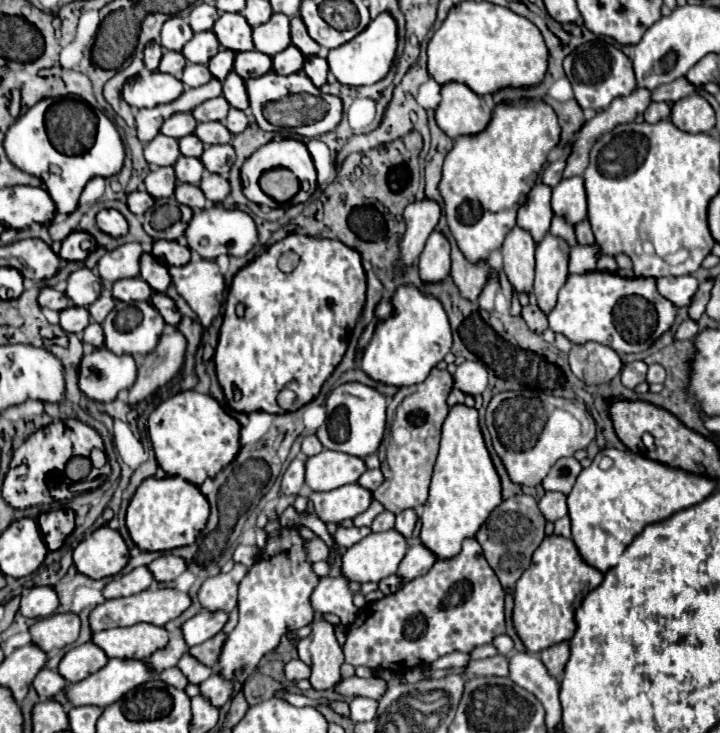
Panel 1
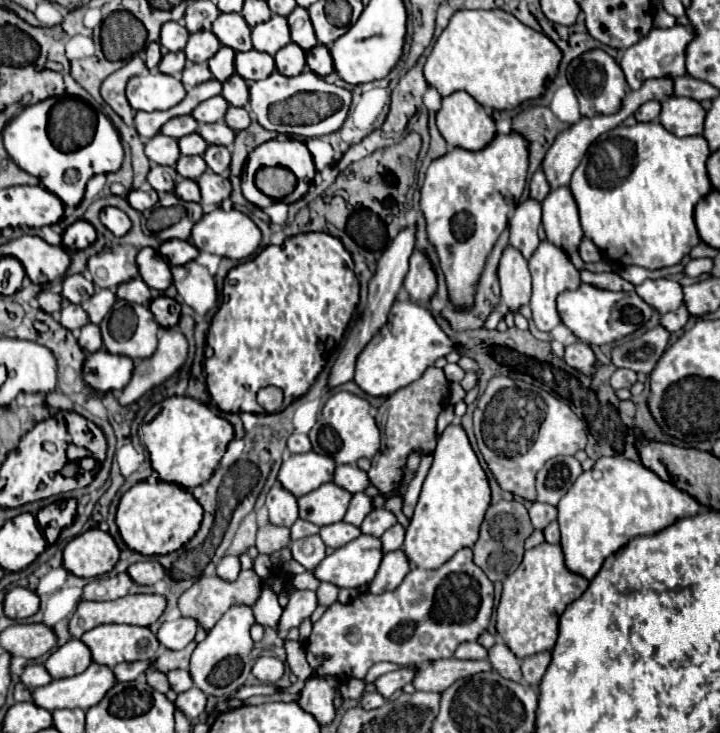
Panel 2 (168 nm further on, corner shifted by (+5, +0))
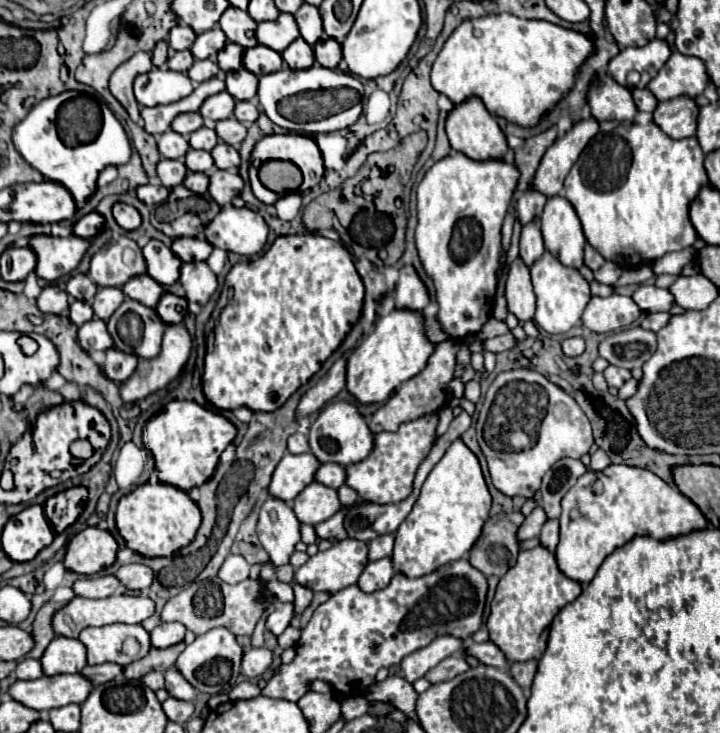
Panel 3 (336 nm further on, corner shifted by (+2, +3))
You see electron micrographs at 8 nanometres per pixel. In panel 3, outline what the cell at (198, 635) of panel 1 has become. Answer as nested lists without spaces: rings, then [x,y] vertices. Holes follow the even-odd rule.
[[[160,623],[150,633],[150,643],[156,649],[166,649],[166,647],[172,647],[172,645],[180,643],[184,639],[184,633],[186,633],[184,625],[178,625],[178,623]]]

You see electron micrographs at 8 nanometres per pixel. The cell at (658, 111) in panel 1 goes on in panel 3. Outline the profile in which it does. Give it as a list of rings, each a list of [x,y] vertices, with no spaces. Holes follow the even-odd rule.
[[[634,87],[634,89],[632,89],[632,95],[634,95],[634,103],[636,103],[638,111],[648,111],[648,113],[652,113],[652,111],[656,109],[656,105],[658,105],[656,97],[654,97],[648,89],[638,89],[638,87]]]

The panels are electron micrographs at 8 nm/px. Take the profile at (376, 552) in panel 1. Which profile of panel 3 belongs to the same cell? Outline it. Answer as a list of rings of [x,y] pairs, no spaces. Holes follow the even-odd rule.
[[[342,539],[334,543],[328,551],[318,551],[314,557],[310,557],[302,567],[296,569],[294,573],[294,583],[312,589],[314,593],[318,591],[328,591],[336,593],[348,585],[354,585],[362,573],[362,569],[368,563],[368,547],[362,541],[356,539]]]

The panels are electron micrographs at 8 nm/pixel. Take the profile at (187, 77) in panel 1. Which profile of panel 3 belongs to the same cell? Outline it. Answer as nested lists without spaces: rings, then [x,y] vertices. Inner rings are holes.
[[[196,59],[194,65],[188,69],[188,77],[194,81],[194,83],[202,83],[206,79],[212,79],[212,77],[220,77],[222,75],[222,69],[218,69],[218,63],[212,61],[212,59]]]

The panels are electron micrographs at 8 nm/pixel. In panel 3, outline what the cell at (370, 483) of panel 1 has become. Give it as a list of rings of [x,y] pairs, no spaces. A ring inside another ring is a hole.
[[[326,463],[326,465],[320,465],[320,467],[318,467],[318,473],[314,473],[314,479],[320,481],[322,485],[326,485],[326,487],[338,489],[340,485],[344,485],[346,473],[344,473],[344,467],[342,467],[342,465]]]

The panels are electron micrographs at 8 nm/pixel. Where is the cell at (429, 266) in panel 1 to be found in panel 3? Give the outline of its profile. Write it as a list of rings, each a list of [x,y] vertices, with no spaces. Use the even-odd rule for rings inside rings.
[[[412,265],[400,267],[400,277],[394,287],[394,305],[398,309],[422,311],[428,305],[428,291]]]

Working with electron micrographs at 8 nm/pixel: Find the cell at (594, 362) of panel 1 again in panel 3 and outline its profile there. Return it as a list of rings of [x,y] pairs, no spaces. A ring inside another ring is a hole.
[[[570,337],[562,341],[562,351],[568,357],[578,357],[584,353],[584,339],[582,337]]]

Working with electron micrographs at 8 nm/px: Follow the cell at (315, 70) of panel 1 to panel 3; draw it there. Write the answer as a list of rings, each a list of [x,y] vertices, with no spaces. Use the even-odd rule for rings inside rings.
[[[320,39],[316,45],[314,45],[314,55],[316,55],[316,61],[322,65],[322,67],[328,67],[328,69],[334,69],[340,59],[342,59],[342,47],[338,41],[334,39]]]

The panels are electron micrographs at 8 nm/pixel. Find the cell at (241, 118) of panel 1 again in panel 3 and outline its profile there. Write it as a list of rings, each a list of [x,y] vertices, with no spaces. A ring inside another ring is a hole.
[[[238,101],[236,103],[236,109],[234,109],[234,117],[246,125],[254,123],[258,119],[260,111],[250,103],[250,101]]]

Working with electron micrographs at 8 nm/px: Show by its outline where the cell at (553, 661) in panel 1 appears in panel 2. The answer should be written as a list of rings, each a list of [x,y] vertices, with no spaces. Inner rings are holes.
[[[539,652],[533,656],[527,656],[521,660],[521,672],[523,680],[531,686],[539,686],[547,668],[551,664],[551,652]]]

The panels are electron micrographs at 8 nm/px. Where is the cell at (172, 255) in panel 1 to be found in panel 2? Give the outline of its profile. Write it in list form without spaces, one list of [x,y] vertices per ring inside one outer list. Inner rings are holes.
[[[167,240],[167,242],[161,242],[159,246],[159,254],[171,264],[187,264],[191,260],[197,258],[199,250],[189,244],[189,242],[183,242],[183,240]]]

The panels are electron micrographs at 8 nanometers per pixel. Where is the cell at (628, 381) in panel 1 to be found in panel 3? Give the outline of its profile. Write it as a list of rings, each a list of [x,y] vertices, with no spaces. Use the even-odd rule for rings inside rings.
[[[608,365],[604,369],[604,379],[608,383],[608,387],[622,387],[628,379],[630,379],[630,371],[628,369],[622,369],[622,367],[614,367],[614,365]]]

